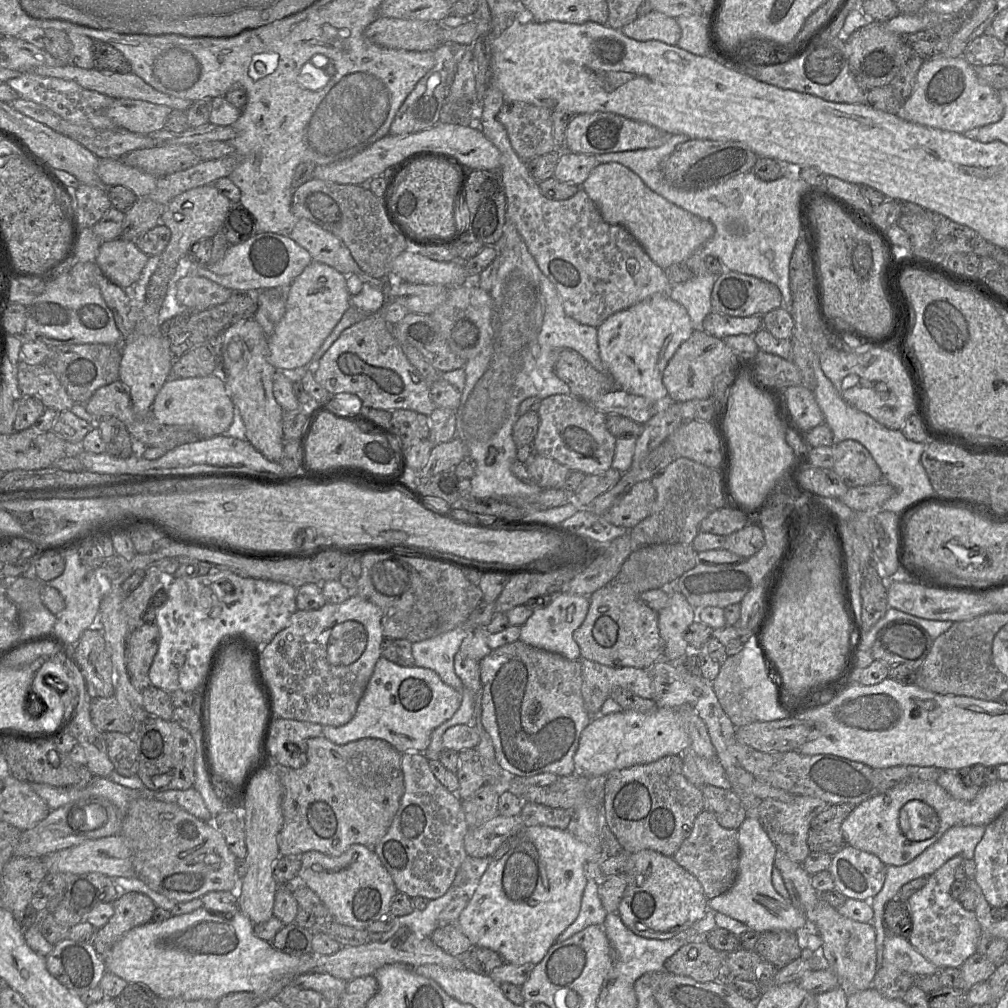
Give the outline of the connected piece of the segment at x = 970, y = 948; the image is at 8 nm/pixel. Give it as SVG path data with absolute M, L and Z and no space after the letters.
M955 856L927 878L927 883L908 900L912 913L912 932L908 941L927 960L939 969L960 968L977 952L982 928L974 911L962 907L951 895L951 886L956 880L955 869L964 863L961 856Z

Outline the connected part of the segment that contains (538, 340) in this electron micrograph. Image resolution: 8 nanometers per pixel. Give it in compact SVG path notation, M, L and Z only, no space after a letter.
M507 214L503 235L493 246L499 255L495 282L489 291L493 301L493 337L478 355L466 361L463 367L466 373L465 387L461 391L461 402L456 409L457 437L466 444L468 457L475 465L475 474L470 479L469 494L473 498L530 496L542 489L548 489L536 484L526 484L513 475L511 466L517 460L513 427L519 417L519 406L526 398L536 396L544 399L555 394L571 393L569 386L555 373L555 361L562 349L574 349L596 370L609 379L614 379L601 359L597 328L582 324L567 315L556 286L541 271L524 238L516 226L507 219Z

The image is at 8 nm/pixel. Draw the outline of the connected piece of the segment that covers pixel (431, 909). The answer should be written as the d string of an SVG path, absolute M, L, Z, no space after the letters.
M453 885L441 897L429 901L424 910L414 909L406 916L395 917L392 928L382 934L380 942L387 942L399 929L407 927L411 929L418 938L430 938L438 927L438 918L442 910L454 897L455 886Z

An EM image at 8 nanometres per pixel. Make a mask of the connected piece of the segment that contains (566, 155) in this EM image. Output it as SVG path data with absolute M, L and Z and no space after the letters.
M563 151L557 163L554 177L561 182L573 183L581 187L591 171L600 164L596 155L599 154Z

